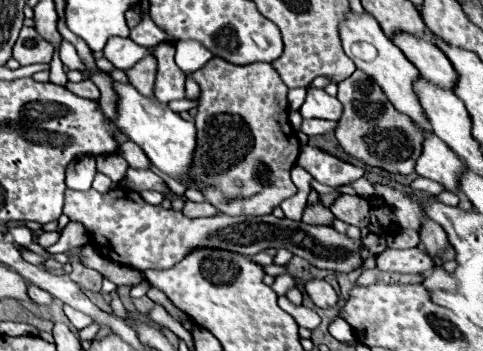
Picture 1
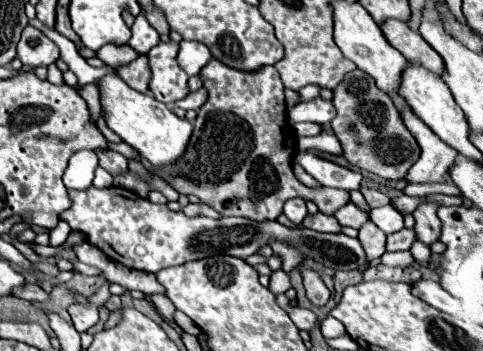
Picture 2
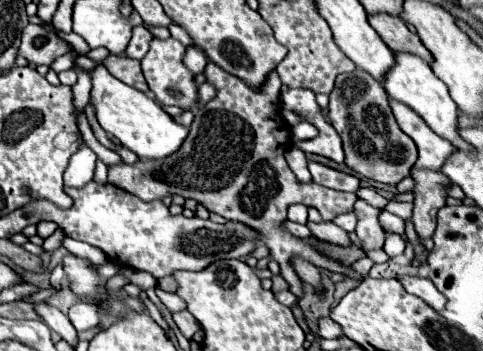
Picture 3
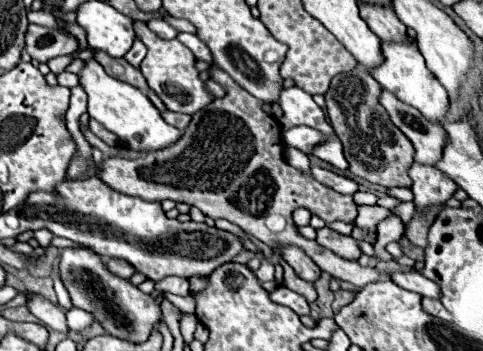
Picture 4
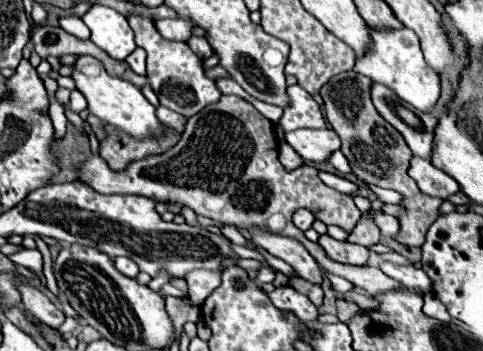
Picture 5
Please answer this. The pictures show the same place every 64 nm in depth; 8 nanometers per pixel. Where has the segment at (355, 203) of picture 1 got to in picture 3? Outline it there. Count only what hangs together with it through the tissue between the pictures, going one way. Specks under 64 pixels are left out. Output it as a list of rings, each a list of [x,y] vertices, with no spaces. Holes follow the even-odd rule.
[[[350,212],[350,214],[340,214],[336,220],[334,220],[334,224],[338,224],[342,230],[346,230],[346,232],[354,232],[354,228],[356,228],[356,214],[354,212]]]

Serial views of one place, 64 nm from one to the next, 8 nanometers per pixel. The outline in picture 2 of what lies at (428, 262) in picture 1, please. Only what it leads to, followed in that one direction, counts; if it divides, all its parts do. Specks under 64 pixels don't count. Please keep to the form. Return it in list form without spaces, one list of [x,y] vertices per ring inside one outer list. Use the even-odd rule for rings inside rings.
[[[408,250],[406,252],[386,252],[382,256],[382,264],[386,264],[386,266],[412,266],[414,258]]]

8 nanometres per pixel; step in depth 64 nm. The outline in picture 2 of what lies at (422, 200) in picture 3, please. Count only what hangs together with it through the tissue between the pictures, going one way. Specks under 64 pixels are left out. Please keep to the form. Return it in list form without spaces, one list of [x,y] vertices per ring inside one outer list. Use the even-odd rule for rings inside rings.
[[[420,202],[420,206],[414,210],[414,232],[424,244],[432,244],[440,236],[440,220],[436,216],[438,204],[436,202]]]

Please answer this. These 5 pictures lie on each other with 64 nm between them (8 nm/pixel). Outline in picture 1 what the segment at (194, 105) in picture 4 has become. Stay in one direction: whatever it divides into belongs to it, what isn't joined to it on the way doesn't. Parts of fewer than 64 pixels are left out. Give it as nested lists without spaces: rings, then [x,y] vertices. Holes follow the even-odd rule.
[[[168,42],[156,46],[152,52],[152,56],[158,62],[156,82],[154,82],[154,98],[164,104],[186,96],[186,92],[184,92],[186,74],[176,66],[174,52],[176,52],[174,44],[168,44]]]

